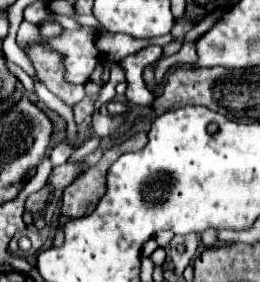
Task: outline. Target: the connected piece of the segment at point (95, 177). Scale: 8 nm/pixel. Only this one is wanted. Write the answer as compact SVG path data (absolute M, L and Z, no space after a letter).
M138 132L128 140L124 140L122 144L116 144L110 150L106 150L96 166L90 166L62 192L60 214L68 218L88 216L102 198L102 194L106 192L106 170L114 164L118 156L122 156L124 152L140 150L144 144L146 144L146 132Z

